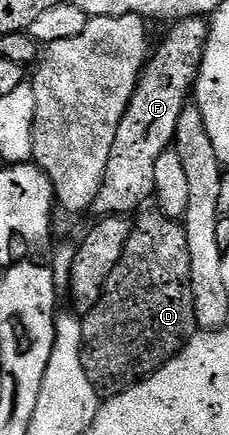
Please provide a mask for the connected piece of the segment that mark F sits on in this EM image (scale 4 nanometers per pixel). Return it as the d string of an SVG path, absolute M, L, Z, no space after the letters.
M202 16L180 18L171 26L174 27L167 32L166 39L155 50L153 47L132 92L132 100L120 120L120 128L116 128L112 156L108 156L106 175L92 207L95 215L133 215L146 204L141 202L149 198L151 201L154 194L156 160L160 160L162 153L171 149L180 116L191 101L210 35L209 21Z

